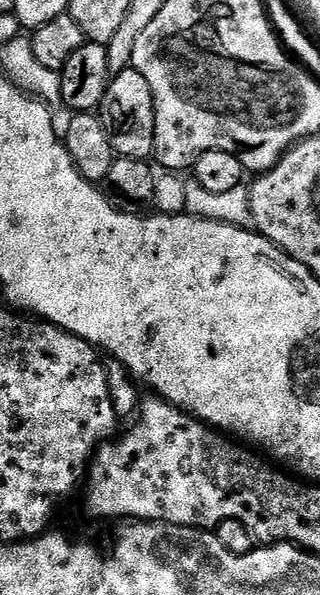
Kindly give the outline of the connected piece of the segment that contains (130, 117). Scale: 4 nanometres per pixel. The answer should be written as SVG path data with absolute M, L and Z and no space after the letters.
M129 67L109 80L108 90L100 104L98 116L102 127L106 127L110 147L116 152L117 157L148 161L155 154L156 108L154 107L154 95L150 91L150 83L146 83L146 79L142 79L139 71Z

